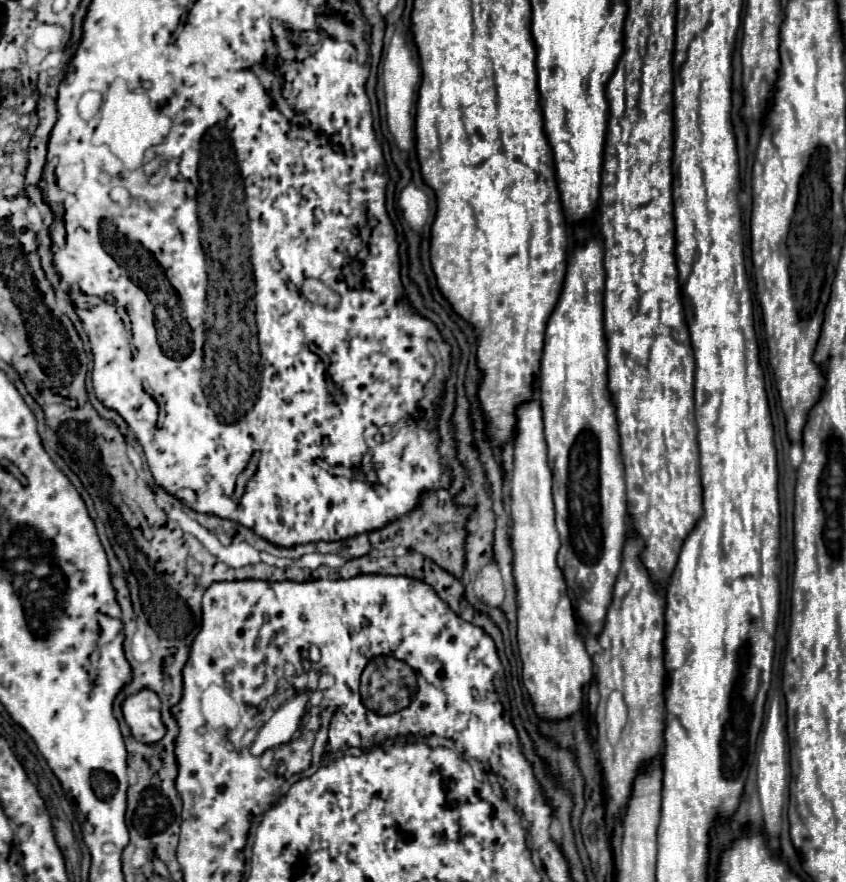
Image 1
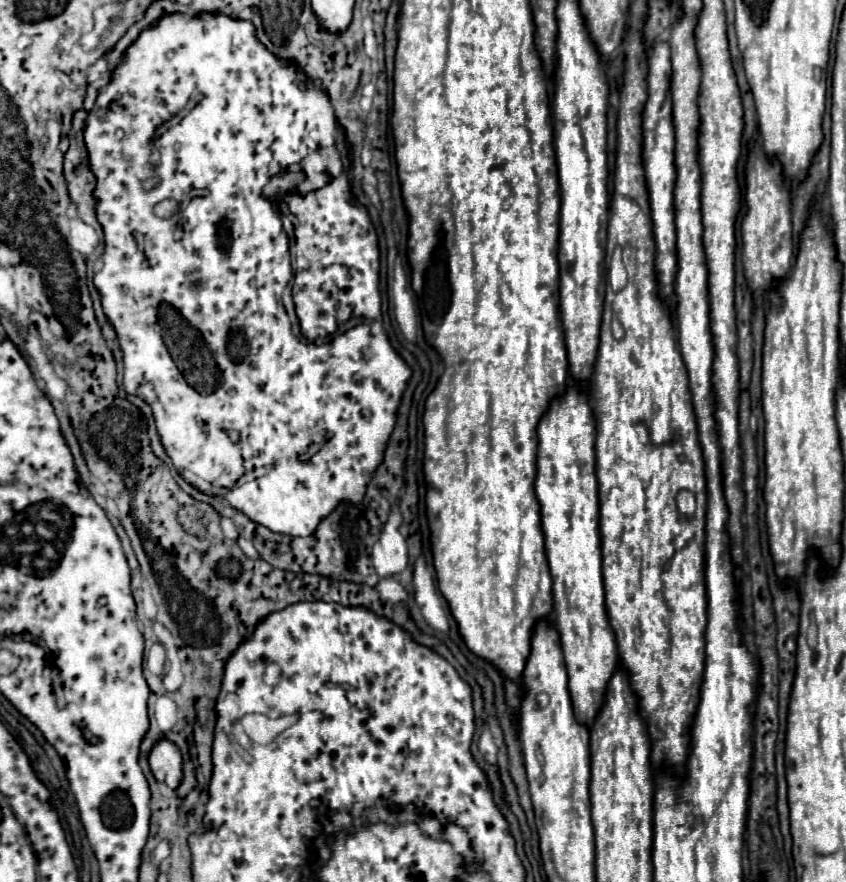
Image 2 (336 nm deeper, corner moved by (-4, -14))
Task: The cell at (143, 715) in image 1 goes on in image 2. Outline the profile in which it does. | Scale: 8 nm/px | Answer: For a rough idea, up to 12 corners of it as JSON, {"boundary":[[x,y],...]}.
{"boundary":[[165,738],[149,754],[157,782],[175,790],[183,780],[179,748]]}

